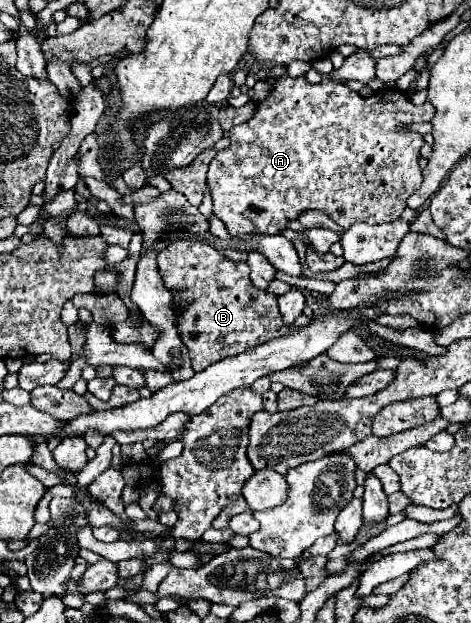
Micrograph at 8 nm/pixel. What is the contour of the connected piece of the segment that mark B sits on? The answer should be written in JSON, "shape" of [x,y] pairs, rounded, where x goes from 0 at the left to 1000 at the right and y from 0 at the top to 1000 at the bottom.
{"shape":[[[423,384],[363,390],[333,409],[333,422],[350,461],[380,480],[380,541],[401,560],[414,596],[439,592],[469,576],[520,567],[554,551],[605,541],[665,518],[665,506],[639,502],[609,522],[592,499],[588,477],[533,454],[524,422],[495,422]]]}

